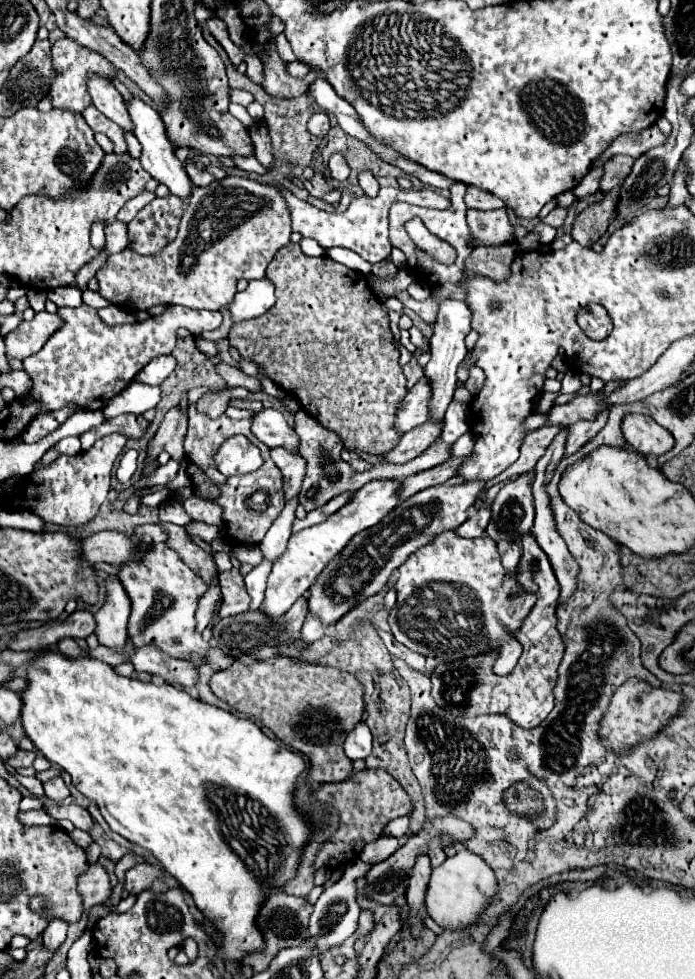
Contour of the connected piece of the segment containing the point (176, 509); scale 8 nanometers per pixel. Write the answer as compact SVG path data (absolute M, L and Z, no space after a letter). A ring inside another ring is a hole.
M176 501L166 502L160 506L159 518L163 522L170 522L182 527L193 521L184 510L182 504Z

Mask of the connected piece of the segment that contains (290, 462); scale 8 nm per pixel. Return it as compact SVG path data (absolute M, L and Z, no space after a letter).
M284 448L270 450L270 456L282 472L284 498L292 500L294 496L298 496L298 492L302 488L302 480L304 480L304 472L306 472L306 460L302 456L290 456L288 452L284 452Z

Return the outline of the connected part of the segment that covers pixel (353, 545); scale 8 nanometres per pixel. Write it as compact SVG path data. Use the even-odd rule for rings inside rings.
M476 480L456 486L432 486L406 498L380 524L356 534L348 546L324 568L322 576L318 576L310 588L310 612L316 614L324 624L334 624L360 602L362 588L366 588L366 598L384 590L392 572L400 568L400 564L412 552L430 544L438 534L456 530L468 518L468 510L484 488L486 482Z

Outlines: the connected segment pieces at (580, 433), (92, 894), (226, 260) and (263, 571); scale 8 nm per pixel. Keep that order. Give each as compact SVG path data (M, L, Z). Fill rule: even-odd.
M602 412L602 416L598 416L598 420L580 420L572 426L568 426L568 436L566 436L566 450L564 450L564 456L572 456L576 454L588 440L592 440L606 424L606 418L608 418L608 412Z
M90 864L88 872L80 876L78 892L82 892L84 908L90 908L92 904L102 904L104 898L108 898L110 884L104 884L106 878L108 876L100 864Z
M228 176L208 188L194 188L174 244L168 244L158 256L138 256L130 248L112 254L96 272L98 292L110 304L130 312L150 310L156 304L218 310L234 300L240 278L254 280L266 274L266 264L290 242L290 234L290 210L278 188Z
M266 559L254 567L245 577L244 583L251 597L251 610L257 610L264 600L264 593L272 563Z

